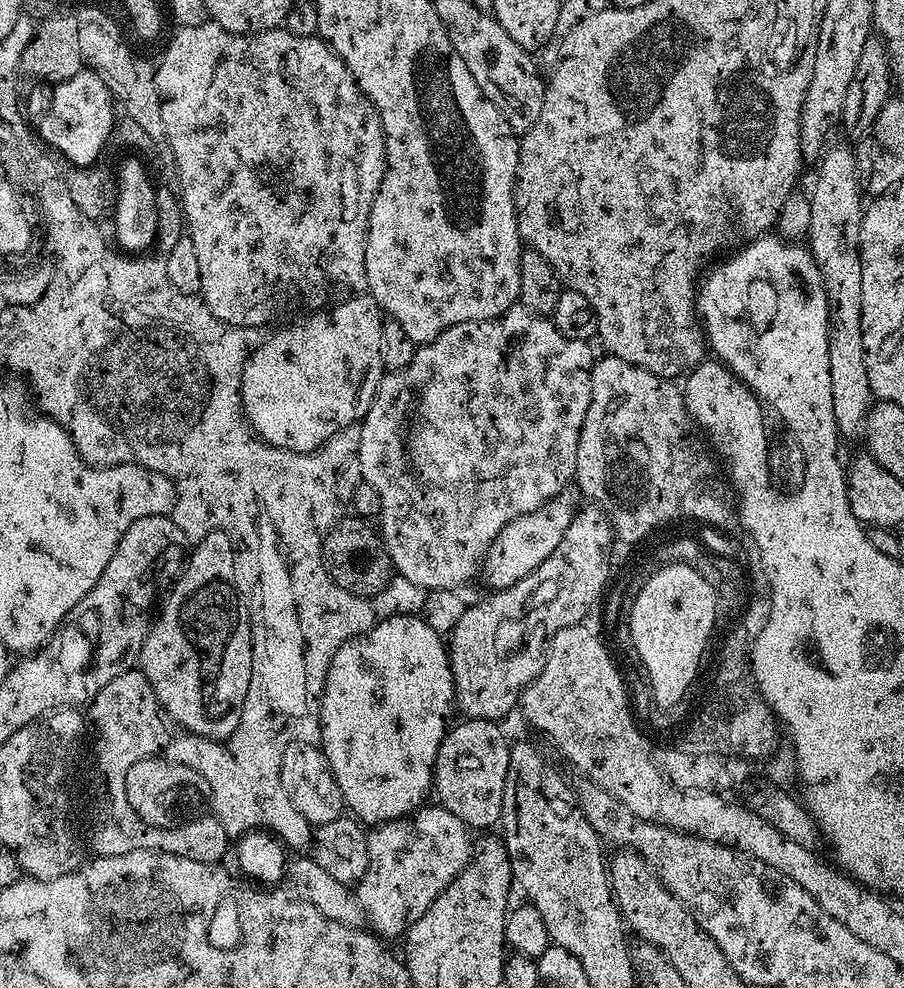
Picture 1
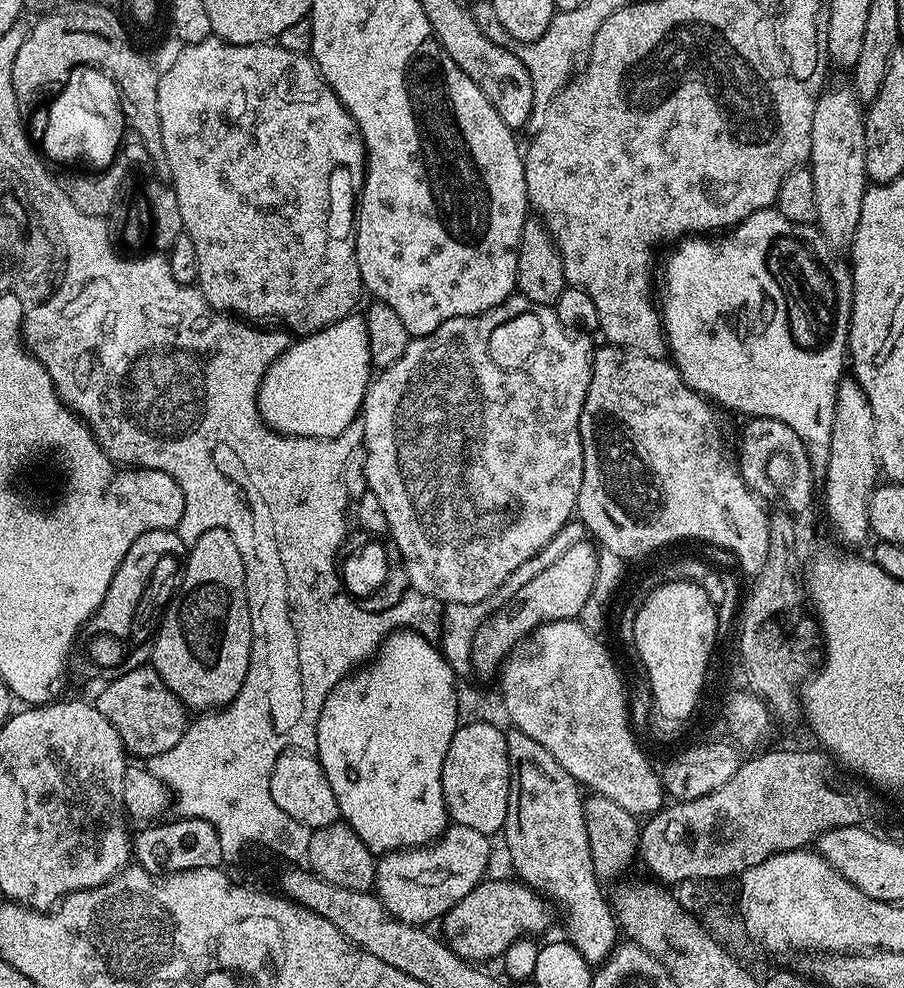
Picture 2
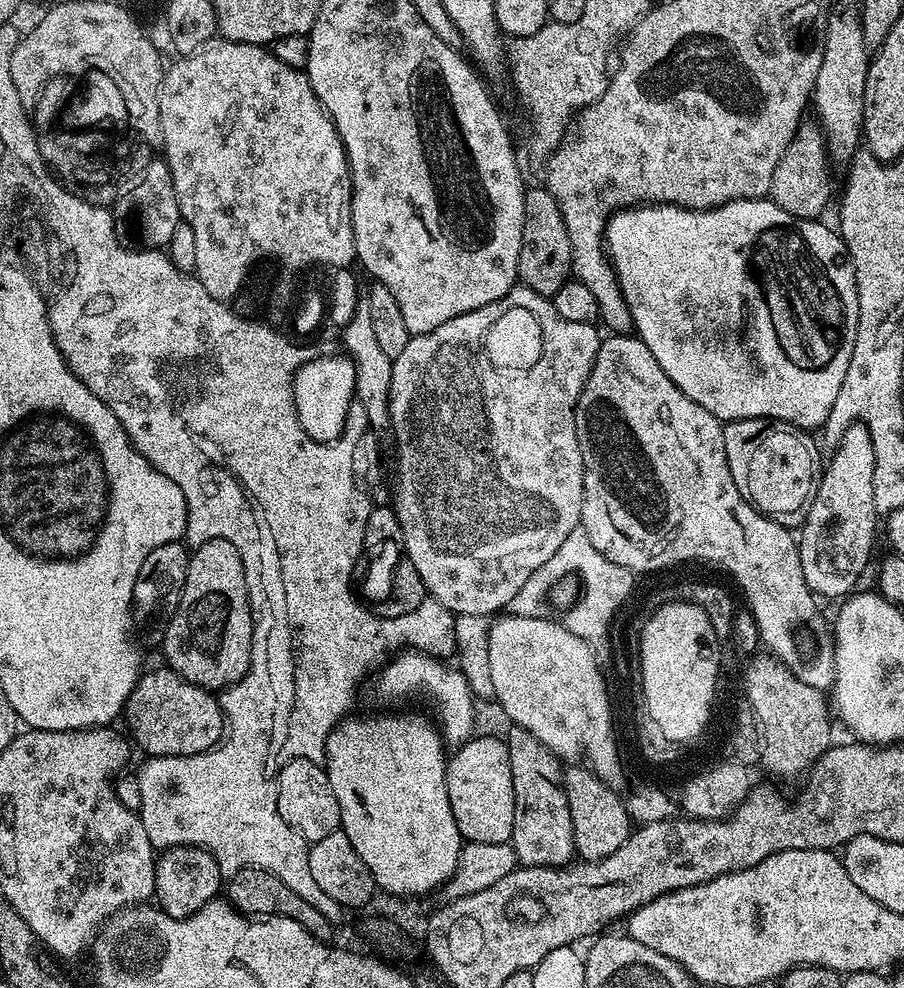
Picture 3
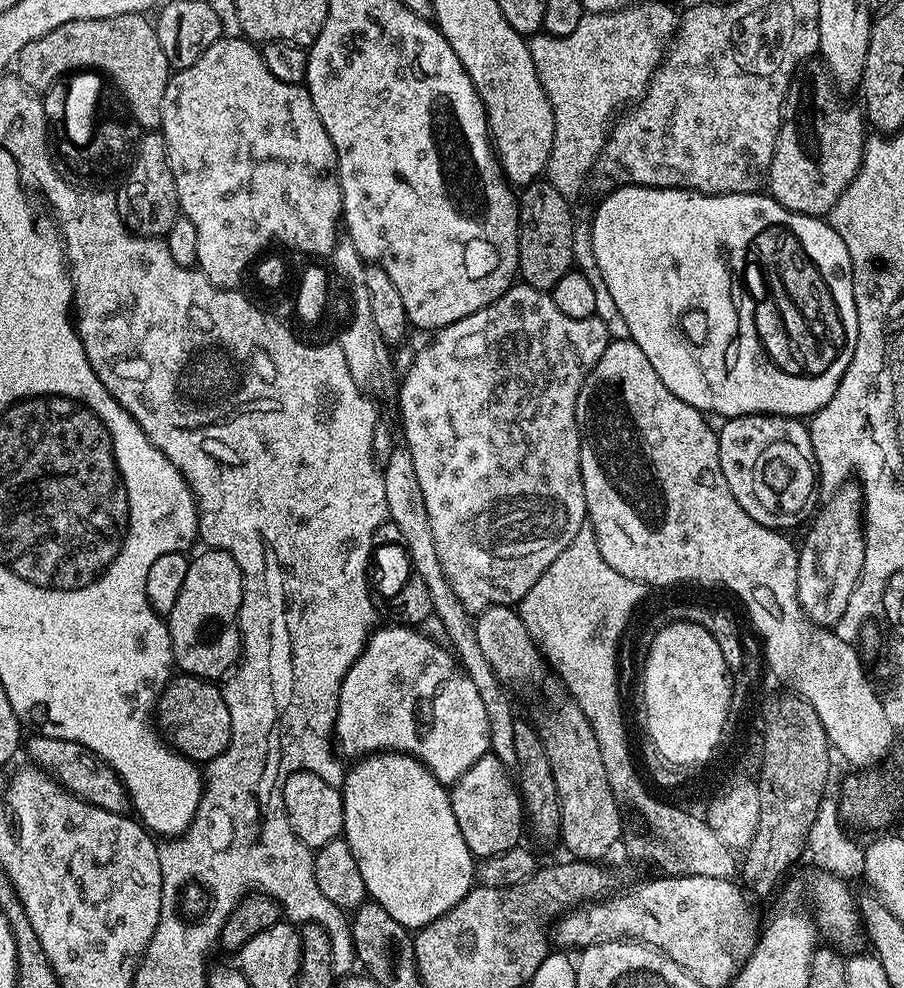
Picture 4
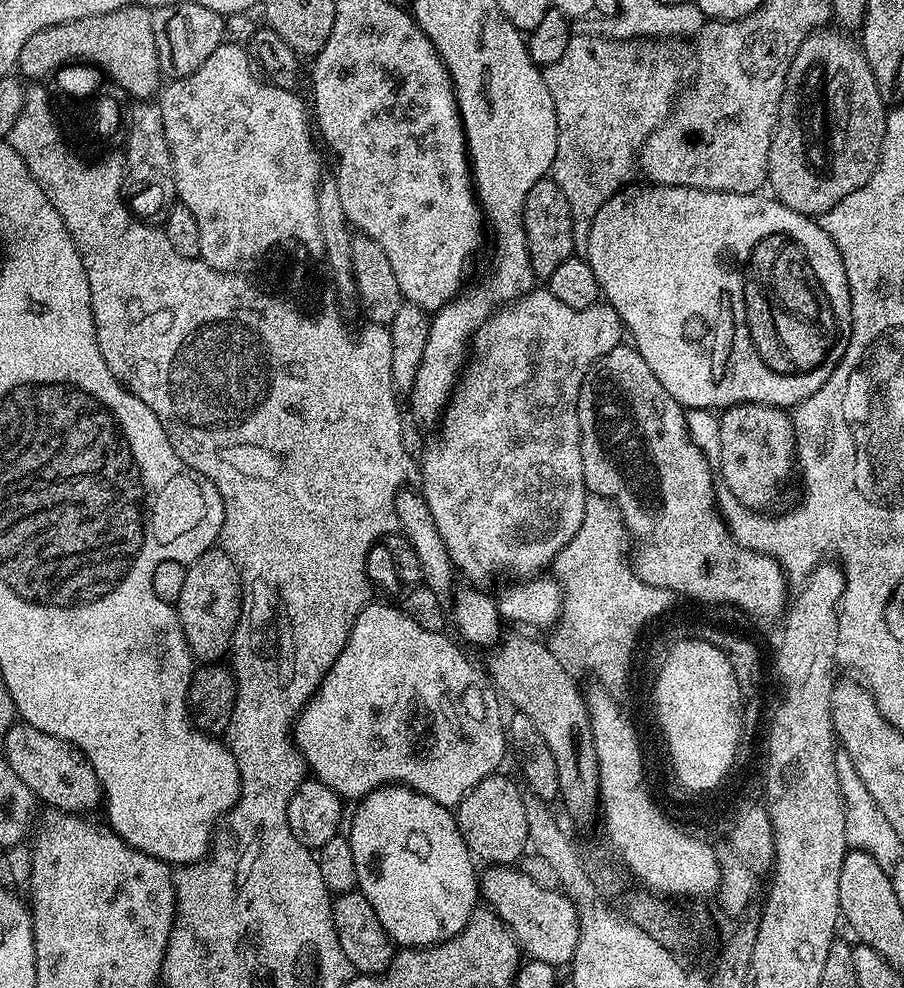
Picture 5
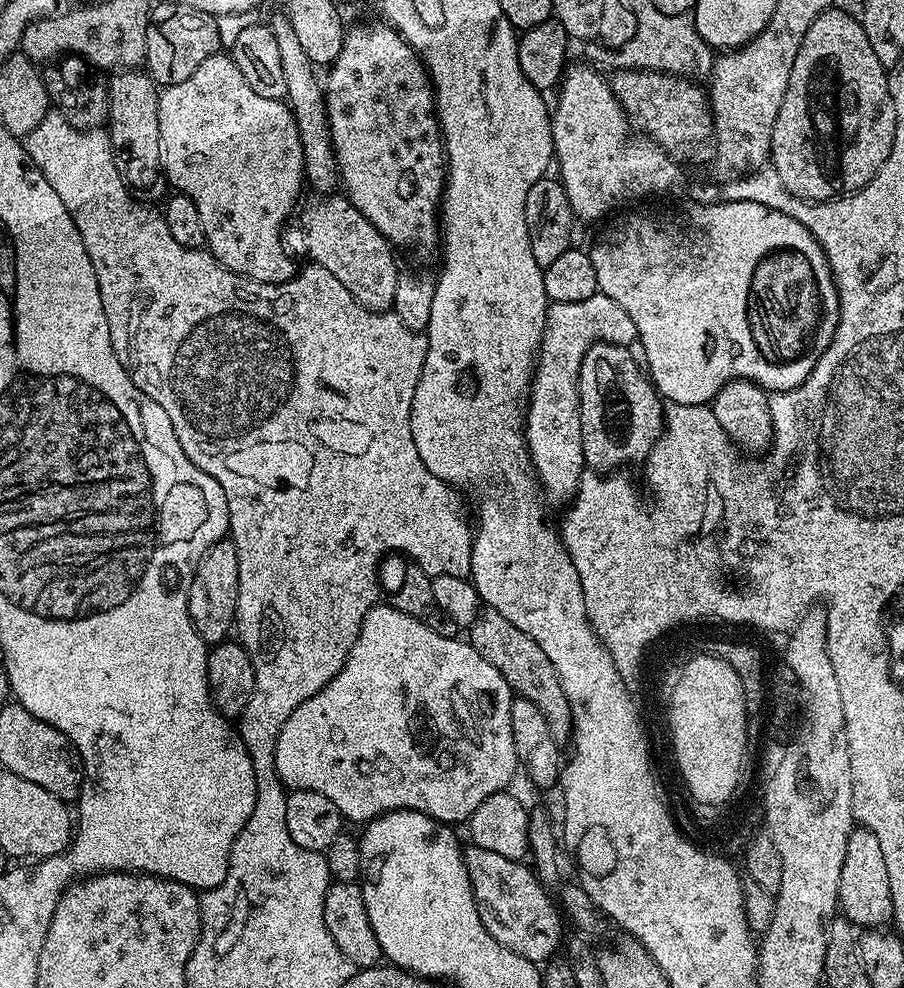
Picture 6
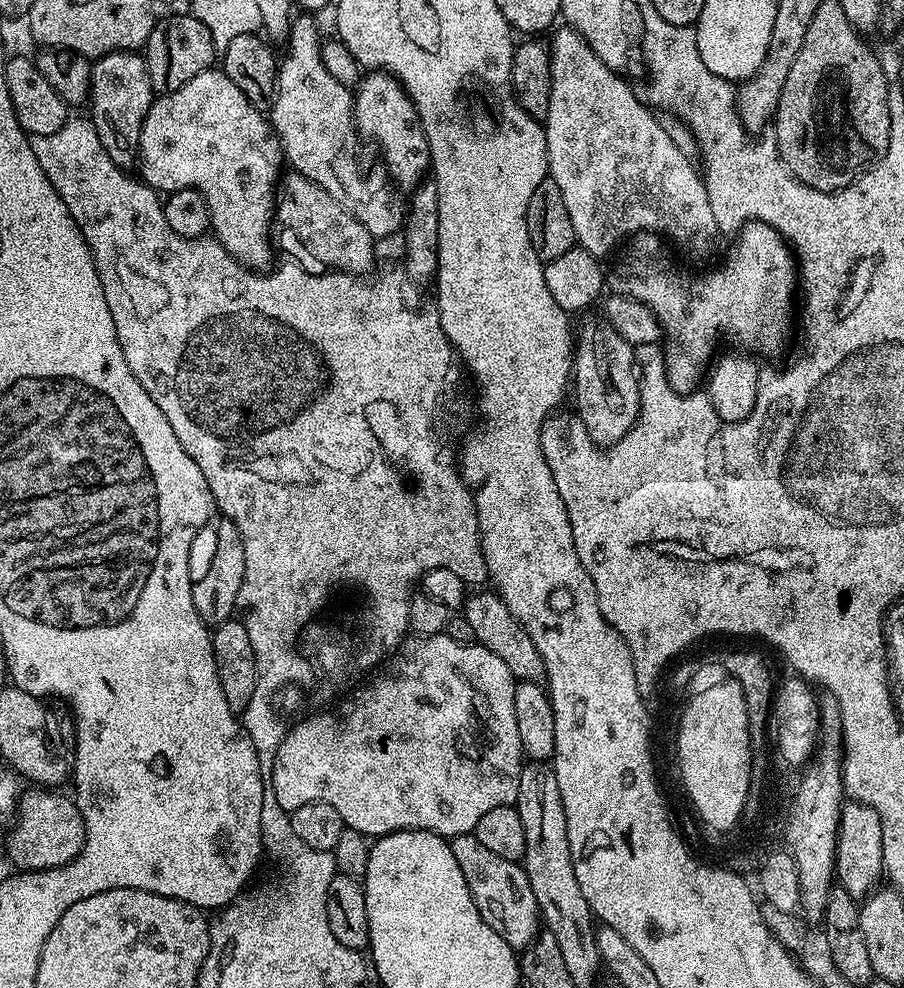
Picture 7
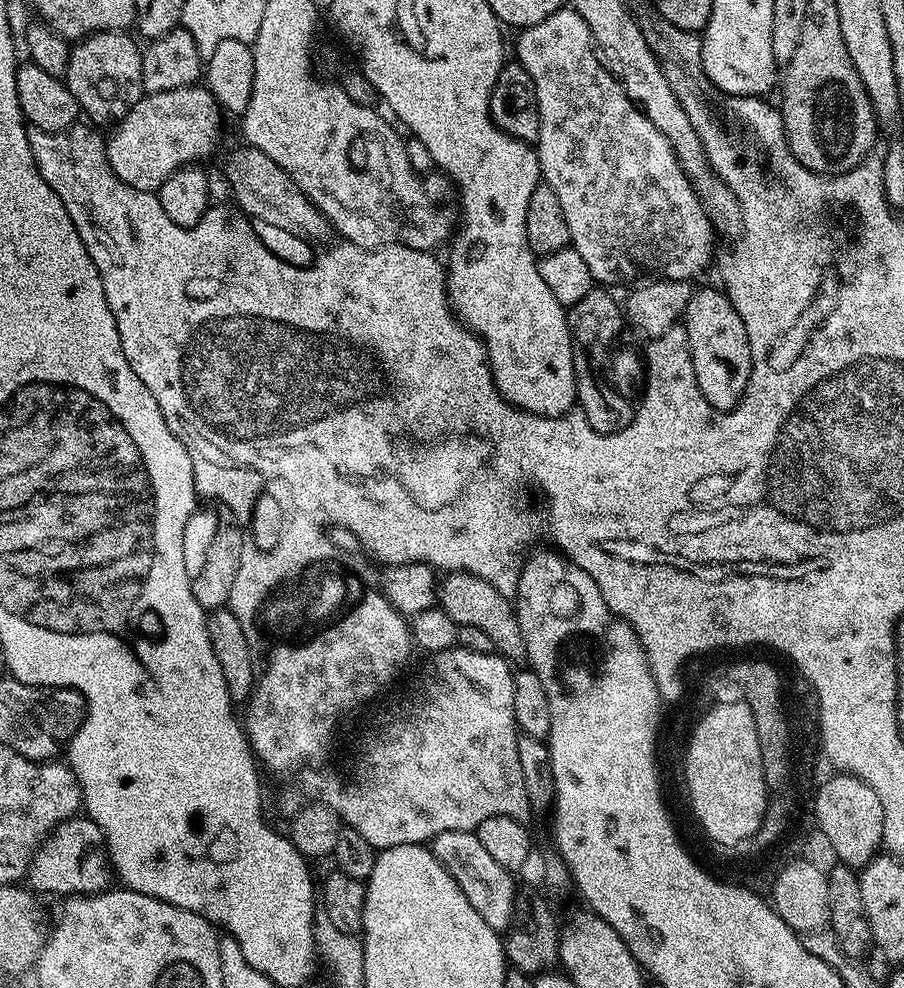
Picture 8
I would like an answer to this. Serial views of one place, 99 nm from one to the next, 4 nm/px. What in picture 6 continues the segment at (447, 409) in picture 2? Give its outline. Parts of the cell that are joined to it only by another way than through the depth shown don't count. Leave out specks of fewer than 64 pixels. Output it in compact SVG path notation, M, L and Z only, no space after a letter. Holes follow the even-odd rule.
M595 295L586 302L549 303L548 317L544 327L544 340L540 344L538 363L532 373L532 386L528 394L526 409L526 435L528 455L532 457L532 470L542 489L545 501L567 505L576 494L580 479L584 477L586 465L582 450L582 418L580 417L580 367L582 358L592 344L623 344L632 346L637 343L636 327L630 314L614 298Z

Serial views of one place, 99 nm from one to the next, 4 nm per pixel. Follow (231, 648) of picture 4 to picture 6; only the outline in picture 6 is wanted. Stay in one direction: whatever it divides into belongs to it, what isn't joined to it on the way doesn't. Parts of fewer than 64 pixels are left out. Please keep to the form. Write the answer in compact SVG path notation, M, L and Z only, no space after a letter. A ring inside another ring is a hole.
M225 538L217 542L214 546L210 546L210 550L205 552L204 557L201 558L200 563L195 565L194 571L196 572L192 576L192 585L186 588L188 593L188 613L190 614L190 618L194 622L194 626L196 627L196 632L199 636L204 639L204 643L209 646L215 646L221 641L225 639L233 631L234 625L236 623L236 595L238 594L238 550L232 544L231 539Z

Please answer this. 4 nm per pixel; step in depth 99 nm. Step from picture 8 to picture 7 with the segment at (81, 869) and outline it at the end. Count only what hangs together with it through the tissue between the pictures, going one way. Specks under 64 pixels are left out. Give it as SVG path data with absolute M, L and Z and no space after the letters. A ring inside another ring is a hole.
M32 790L25 791L20 797L18 811L14 817L14 823L7 833L8 856L12 859L13 869L26 872L43 872L46 868L57 868L63 864L69 864L75 860L76 855L84 845L84 823L82 814L78 810L75 799L71 795L59 796L56 790Z

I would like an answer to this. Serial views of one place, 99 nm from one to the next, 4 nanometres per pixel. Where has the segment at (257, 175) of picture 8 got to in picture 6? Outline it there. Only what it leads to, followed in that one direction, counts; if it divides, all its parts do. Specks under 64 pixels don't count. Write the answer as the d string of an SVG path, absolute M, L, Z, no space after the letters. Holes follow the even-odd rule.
M324 194L312 198L300 216L304 248L313 265L330 270L362 306L372 312L387 312L393 307L401 269L396 268L393 245L364 217L344 194Z

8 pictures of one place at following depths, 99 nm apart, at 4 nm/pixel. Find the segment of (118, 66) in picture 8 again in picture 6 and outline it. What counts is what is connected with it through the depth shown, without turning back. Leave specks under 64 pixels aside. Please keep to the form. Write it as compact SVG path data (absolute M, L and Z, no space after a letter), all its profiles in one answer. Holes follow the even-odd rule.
M120 70L113 76L116 77L107 81L109 110L106 131L112 140L112 154L116 158L120 176L135 200L163 201L170 185L164 179L164 169L160 162L158 102L161 89L144 70Z

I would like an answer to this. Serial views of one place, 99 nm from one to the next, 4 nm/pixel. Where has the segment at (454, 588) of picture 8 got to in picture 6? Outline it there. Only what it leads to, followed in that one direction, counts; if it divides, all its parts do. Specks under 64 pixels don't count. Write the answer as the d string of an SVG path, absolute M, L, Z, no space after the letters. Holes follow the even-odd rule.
M485 607L477 615L467 632L468 643L478 650L478 654L482 654L482 658L486 658L486 662L490 662L490 666L494 666L494 670L498 670L498 674L502 674L502 678L506 678L513 693L534 702L534 706L542 710L546 722L550 722L550 734L554 734L554 742L561 746L567 745L572 735L570 704L566 702L566 694L562 690L562 682L558 682L554 666L550 666L550 658L546 658L538 642L534 642L530 634L522 634L514 622L502 618L502 614L490 607Z

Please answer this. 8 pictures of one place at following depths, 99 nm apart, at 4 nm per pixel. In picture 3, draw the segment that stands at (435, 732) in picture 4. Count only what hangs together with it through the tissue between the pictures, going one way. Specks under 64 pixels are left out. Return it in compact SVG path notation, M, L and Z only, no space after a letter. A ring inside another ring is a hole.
M415 650L396 652L379 669L380 677L376 680L376 688L385 700L385 705L396 706L399 700L408 700L411 696L428 696L432 708L436 711L435 723L438 725L445 745L459 746L471 740L476 728L476 704L472 701L472 688L469 677L460 673L459 667L441 662L426 653Z

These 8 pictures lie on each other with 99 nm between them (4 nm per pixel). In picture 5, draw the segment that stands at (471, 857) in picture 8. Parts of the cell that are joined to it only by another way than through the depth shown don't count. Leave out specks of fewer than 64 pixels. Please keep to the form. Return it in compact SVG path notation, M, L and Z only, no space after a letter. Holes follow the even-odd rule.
M488 866L479 877L478 892L531 959L553 966L571 965L580 936L579 914L562 891L538 886L534 878L515 867Z

